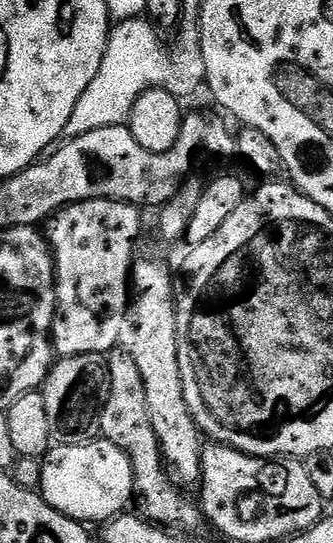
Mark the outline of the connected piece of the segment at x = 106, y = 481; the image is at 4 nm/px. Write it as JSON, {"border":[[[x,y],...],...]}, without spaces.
{"border":[[[99,437],[84,445],[51,446],[41,460],[40,466],[42,466],[40,494],[43,501],[52,505],[52,509],[72,517],[77,523],[105,525],[111,519],[123,514],[129,508],[126,506],[135,498],[132,461],[128,457],[128,453],[124,453],[124,449],[112,445],[112,441],[107,439]]]}

